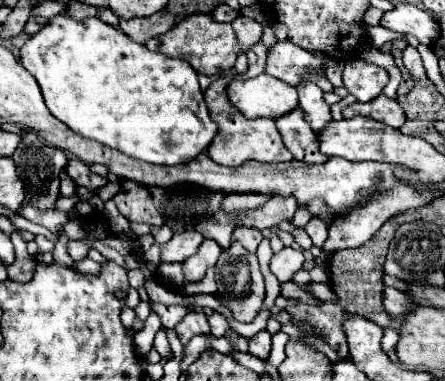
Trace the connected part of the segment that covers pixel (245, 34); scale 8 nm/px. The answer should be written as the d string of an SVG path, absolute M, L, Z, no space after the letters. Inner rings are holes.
M238 17L234 23L232 23L234 31L236 31L236 37L240 41L240 47L242 51L246 53L252 45L256 45L262 37L262 25L256 23L254 19L248 19L248 17Z

